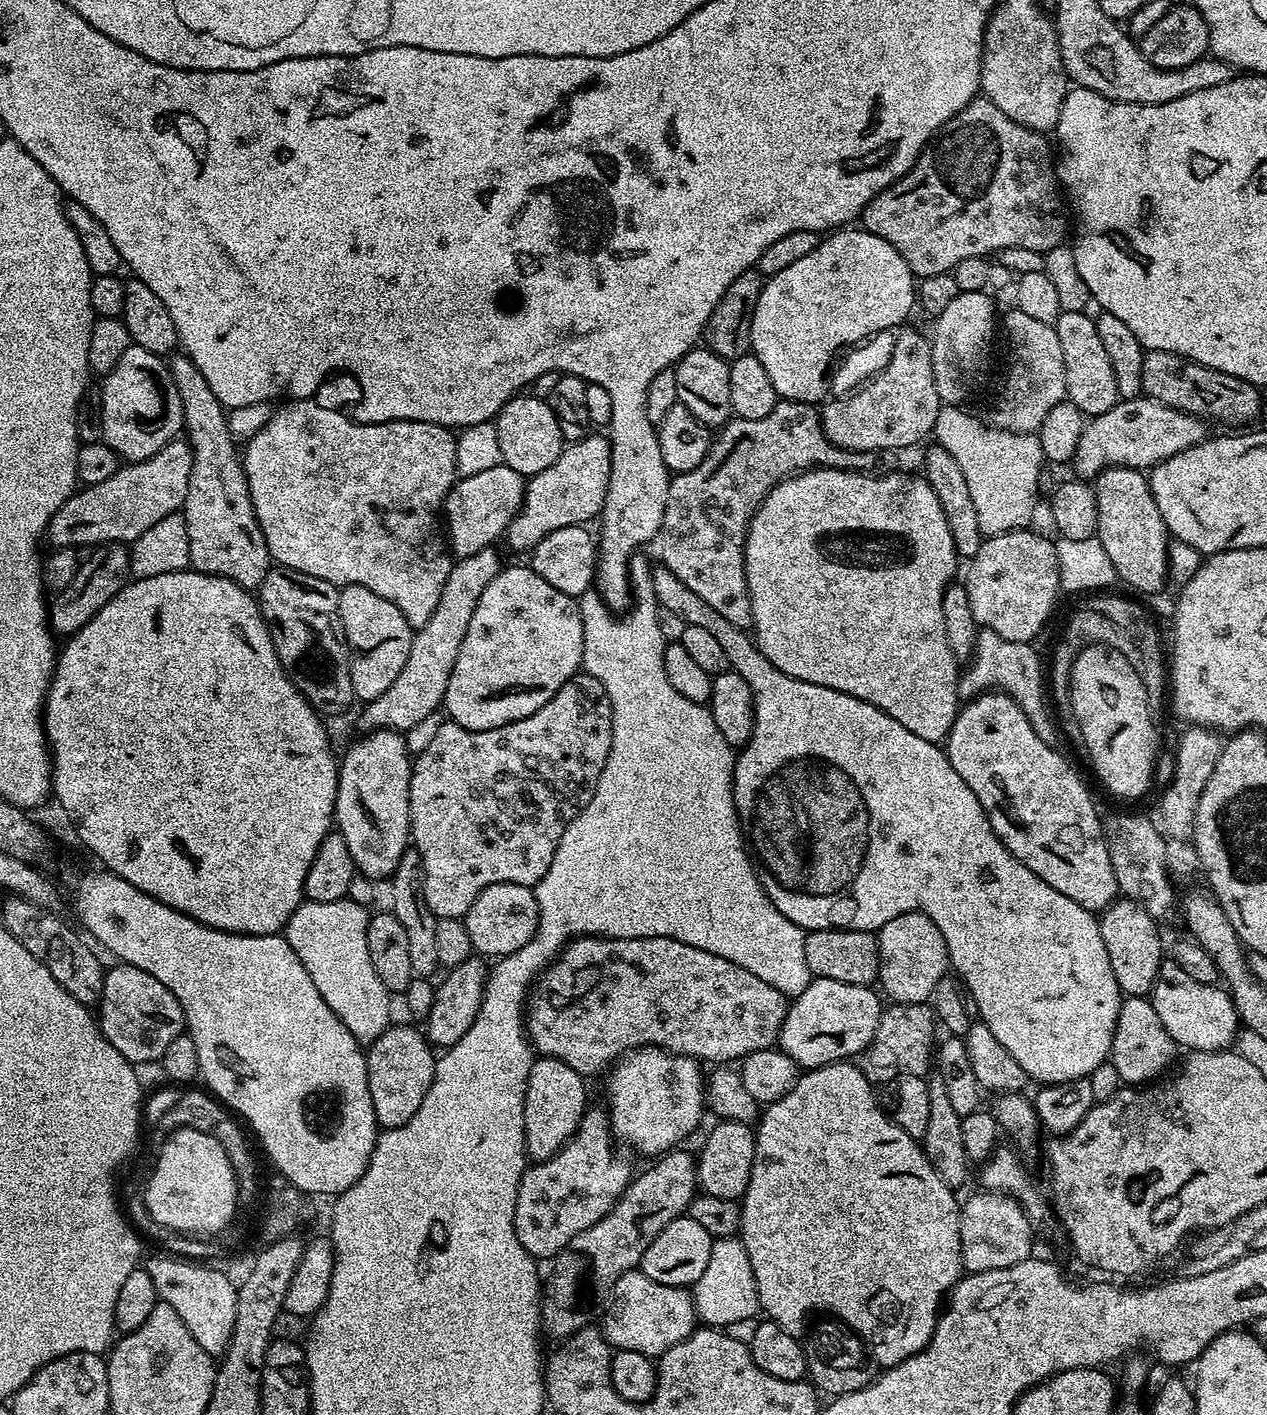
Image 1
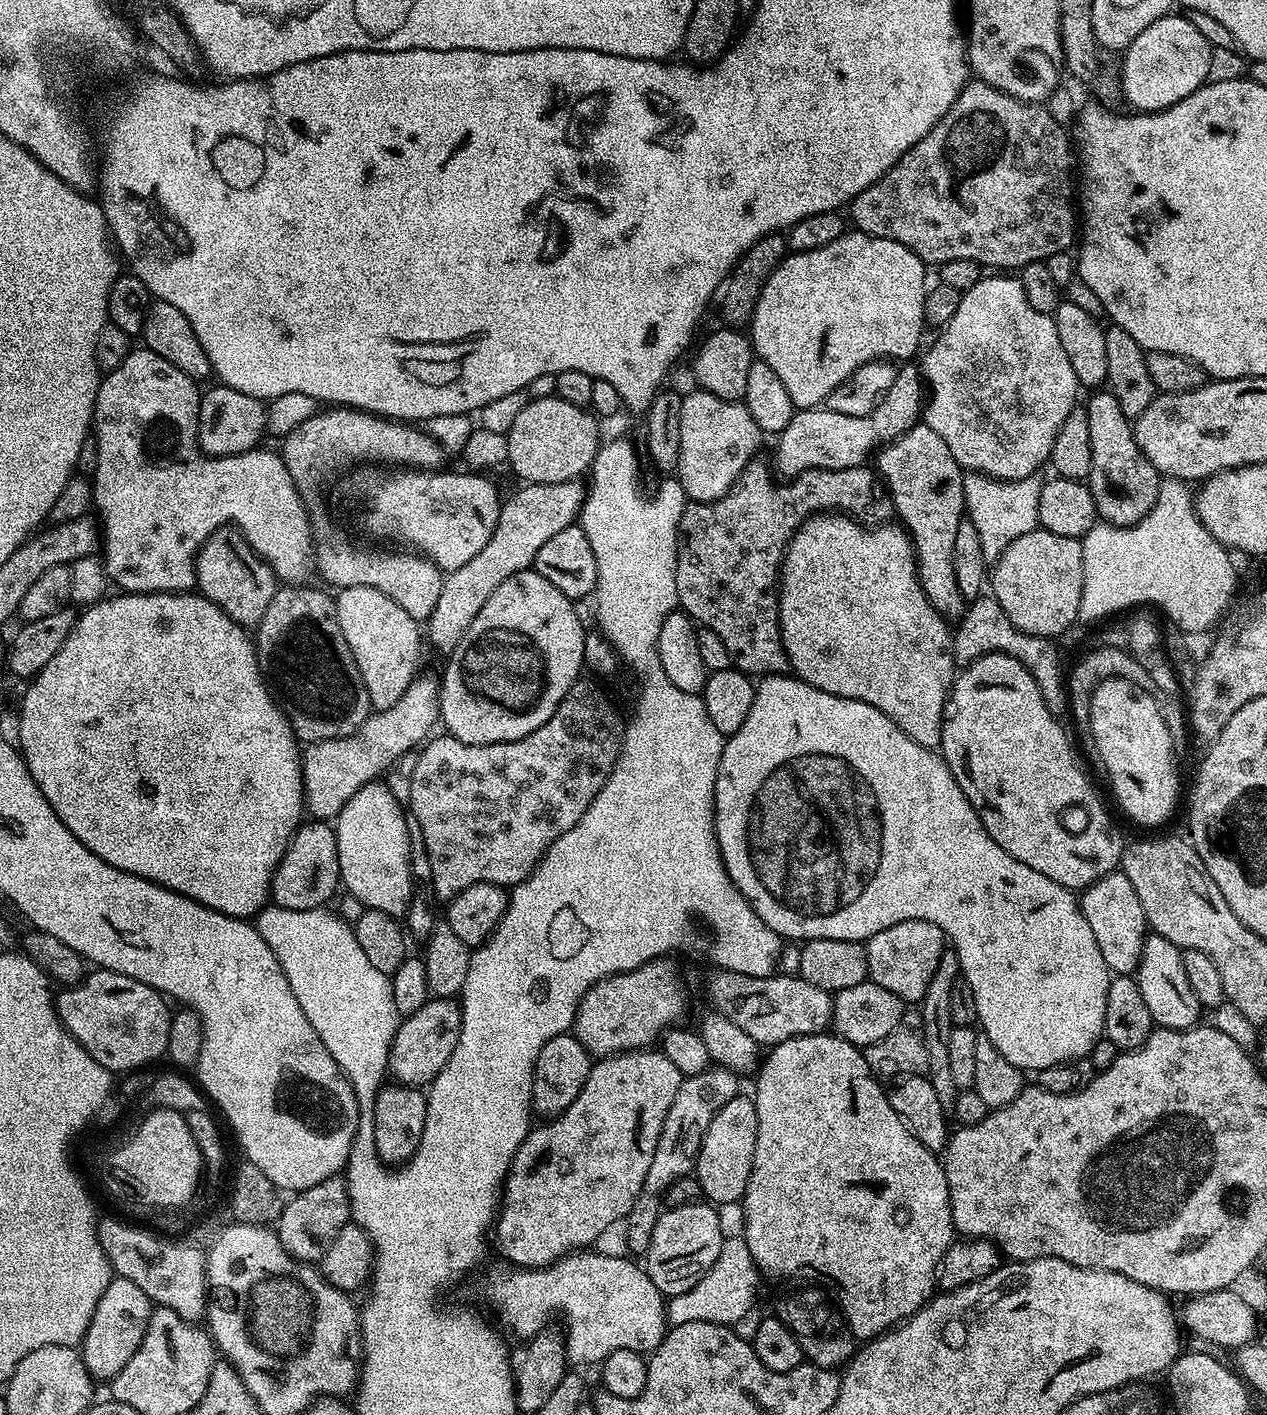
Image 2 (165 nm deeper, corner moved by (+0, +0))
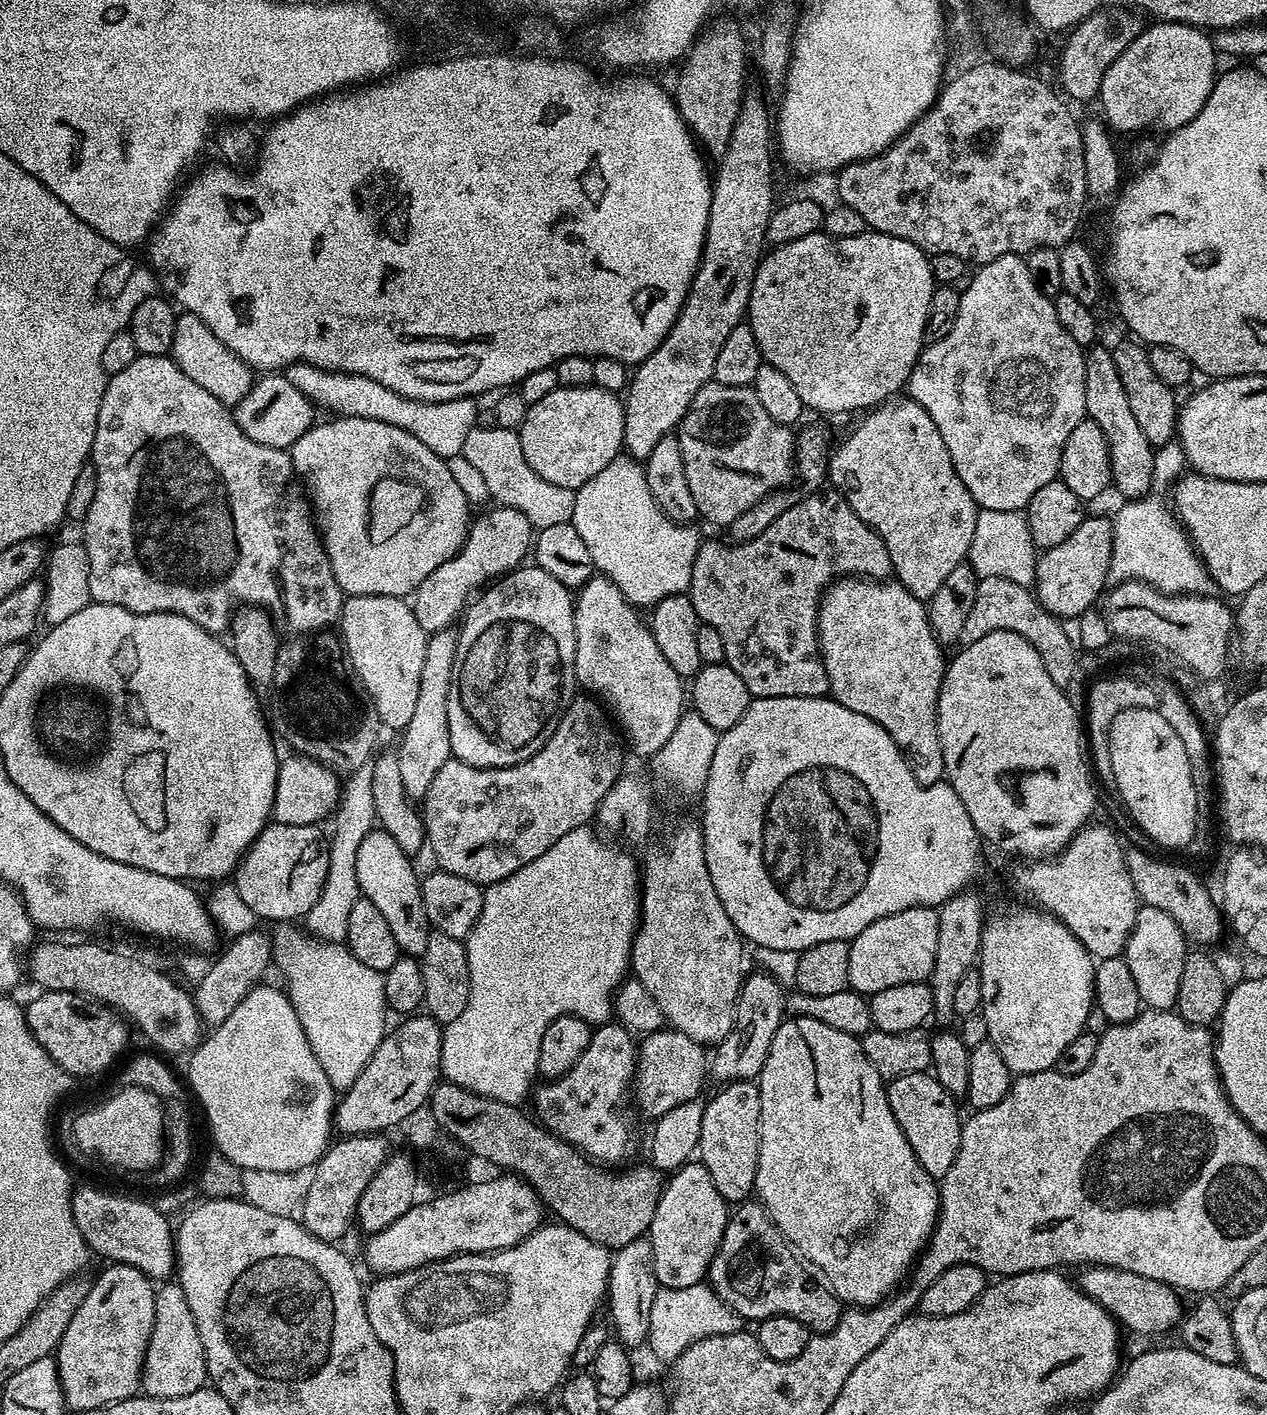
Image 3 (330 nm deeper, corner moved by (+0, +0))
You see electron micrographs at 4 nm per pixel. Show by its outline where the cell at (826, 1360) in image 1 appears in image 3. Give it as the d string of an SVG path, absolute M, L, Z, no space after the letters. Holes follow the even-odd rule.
M744 1202L737 1208L740 1209L737 1212L735 1209L729 1215L728 1225L722 1234L722 1242L708 1267L706 1280L716 1291L718 1298L722 1298L722 1302L726 1302L726 1306L730 1306L748 1322L759 1322L771 1316L789 1316L798 1318L798 1322L807 1326L809 1333L812 1334L834 1330L842 1311L840 1297L832 1291L827 1283L819 1284L818 1281L808 1277L809 1269L798 1259L793 1245L785 1240L776 1223L769 1218L768 1211L764 1209L763 1204Z

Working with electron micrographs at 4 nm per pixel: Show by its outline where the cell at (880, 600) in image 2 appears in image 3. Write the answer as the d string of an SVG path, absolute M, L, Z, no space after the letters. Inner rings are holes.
M846 576L835 581L821 596L816 633L820 639L820 657L826 666L831 699L846 706L846 710L866 714L866 718L878 722L878 726L894 738L904 753L918 783L925 786L941 783L945 779L944 759L936 707L944 681L946 655L928 621L925 601L914 598L914 594L898 582L873 582L868 578Z

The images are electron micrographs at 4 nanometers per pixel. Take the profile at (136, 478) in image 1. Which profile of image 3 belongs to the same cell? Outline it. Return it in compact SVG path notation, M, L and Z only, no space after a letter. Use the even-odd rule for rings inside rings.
M264 374L259 377L253 383L251 390L246 394L246 398L242 398L234 406L234 417L236 419L236 425L238 430L242 430L242 434L246 434L246 438L251 438L253 442L258 442L262 446L274 446L275 448L283 448L285 450L291 449L294 442L298 442L298 438L302 438L302 434L306 434L306 430L310 430L313 426L314 421L317 419L318 412L314 407L313 402L310 398L306 398L306 394L302 394L302 390L295 389L294 385L287 380L282 374Z

